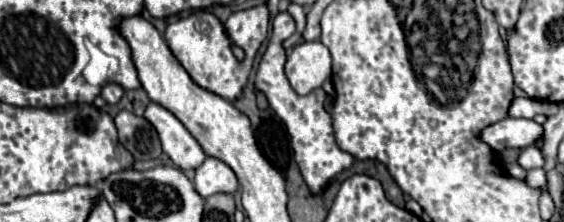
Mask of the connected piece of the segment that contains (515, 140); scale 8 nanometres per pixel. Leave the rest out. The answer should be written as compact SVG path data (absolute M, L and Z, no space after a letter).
M511 118L485 128L481 132L483 142L487 142L495 152L501 152L505 148L527 148L533 146L537 140L543 140L543 126L535 120L527 118Z

